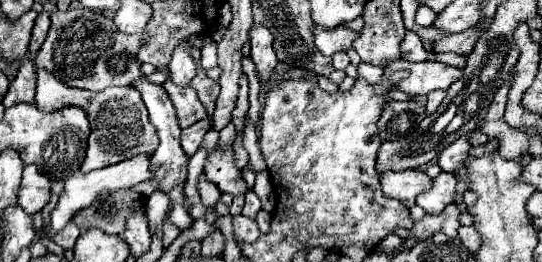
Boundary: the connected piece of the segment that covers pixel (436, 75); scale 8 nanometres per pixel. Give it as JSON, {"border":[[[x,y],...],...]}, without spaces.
{"border":[[[404,59],[392,61],[384,73],[388,75],[390,71],[400,71],[400,69],[408,69],[410,75],[398,83],[398,89],[402,89],[410,95],[428,95],[436,89],[446,91],[464,73],[464,69],[450,67],[450,65],[438,63],[438,61],[412,63],[412,61],[404,61]]]}

